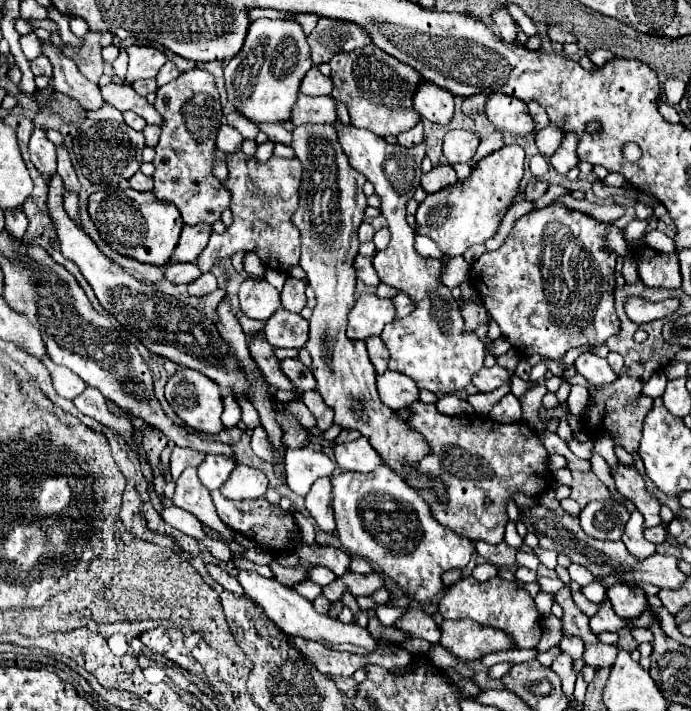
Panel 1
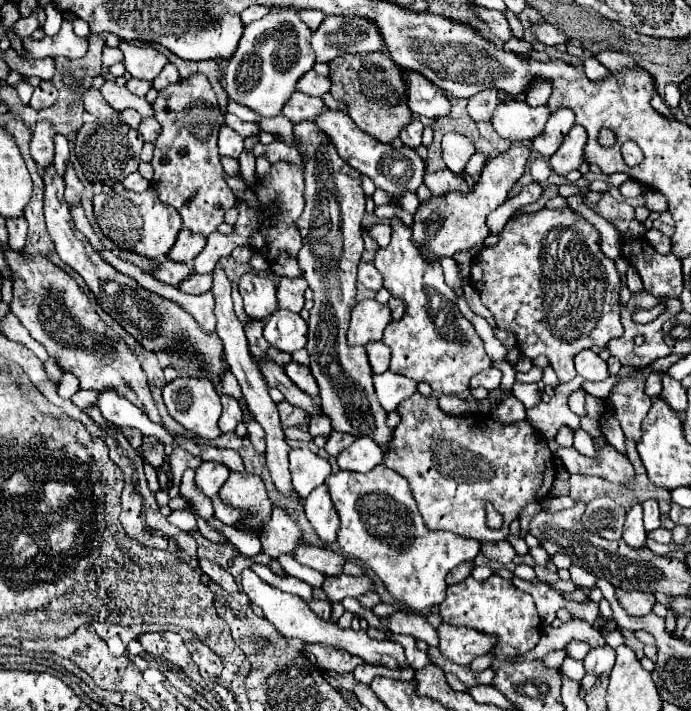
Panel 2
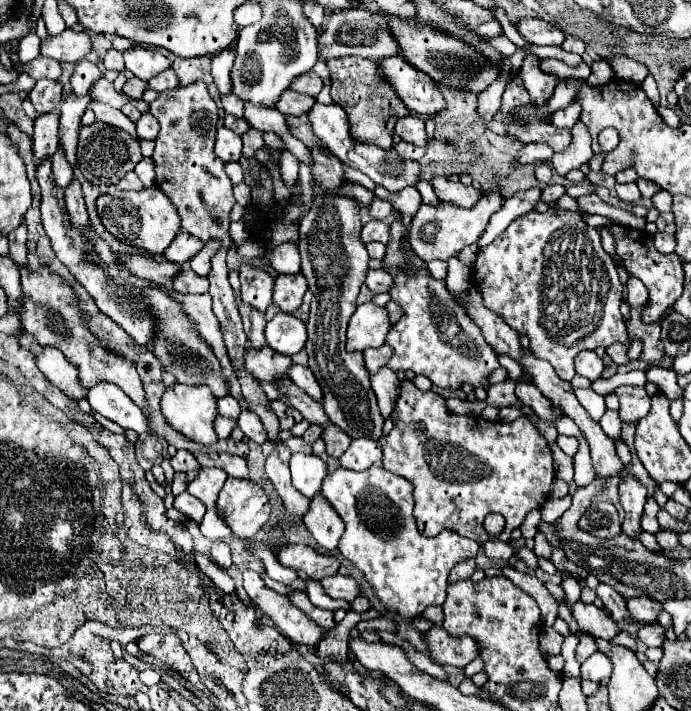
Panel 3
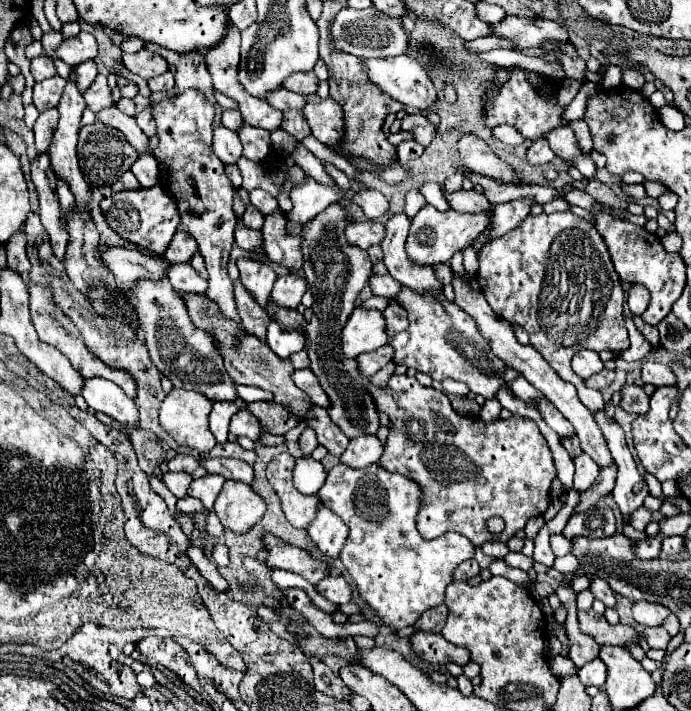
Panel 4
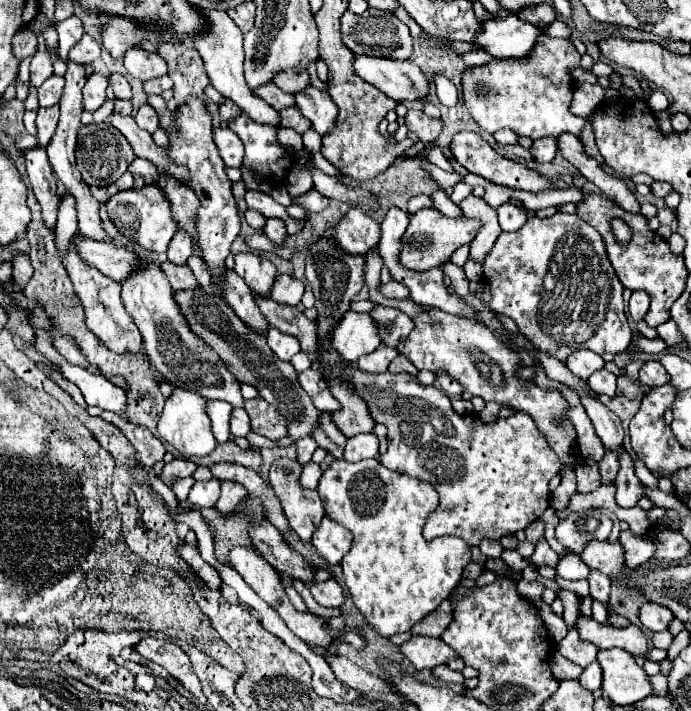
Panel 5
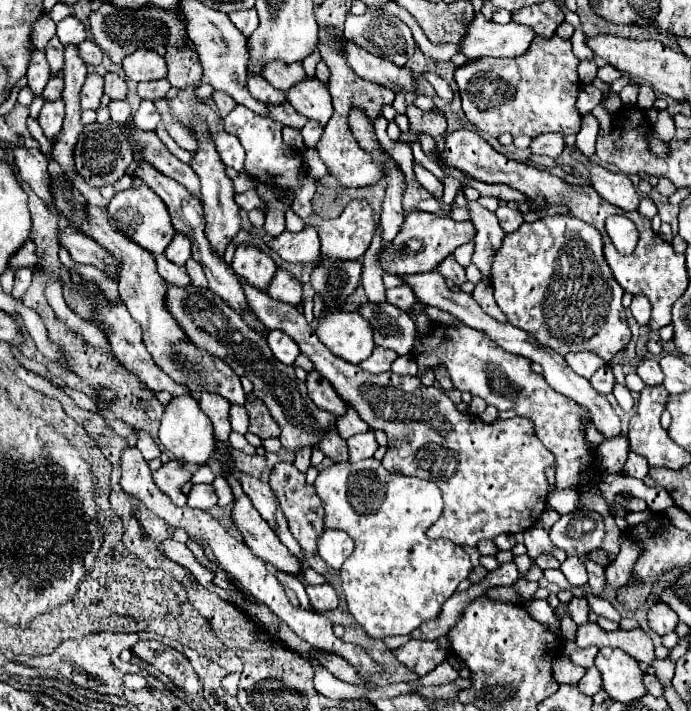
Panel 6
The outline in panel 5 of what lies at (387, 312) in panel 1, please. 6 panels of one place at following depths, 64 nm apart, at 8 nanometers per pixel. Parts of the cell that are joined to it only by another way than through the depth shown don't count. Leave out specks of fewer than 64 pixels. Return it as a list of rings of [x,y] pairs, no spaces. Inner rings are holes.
[[[352,310],[342,316],[336,328],[332,328],[328,340],[332,348],[336,348],[336,352],[350,364],[356,364],[360,356],[372,354],[380,344],[374,320],[368,314],[358,314]]]

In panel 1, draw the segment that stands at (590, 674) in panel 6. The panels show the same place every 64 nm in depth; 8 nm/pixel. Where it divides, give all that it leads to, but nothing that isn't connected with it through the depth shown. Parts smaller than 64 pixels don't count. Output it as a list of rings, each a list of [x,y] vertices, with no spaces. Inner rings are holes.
[[[602,642],[586,644],[582,658],[588,666],[598,670],[602,666],[612,666],[614,660],[616,660],[616,652],[618,652],[618,648],[612,646],[612,644],[602,644]]]

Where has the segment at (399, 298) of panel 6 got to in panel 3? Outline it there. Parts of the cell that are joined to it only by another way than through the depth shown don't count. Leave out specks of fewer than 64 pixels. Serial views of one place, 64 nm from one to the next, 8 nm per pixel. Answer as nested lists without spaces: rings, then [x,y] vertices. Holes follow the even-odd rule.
[[[368,270],[366,286],[368,286],[374,294],[390,292],[390,288],[392,288],[392,276],[388,276],[388,272],[384,272],[384,270]]]

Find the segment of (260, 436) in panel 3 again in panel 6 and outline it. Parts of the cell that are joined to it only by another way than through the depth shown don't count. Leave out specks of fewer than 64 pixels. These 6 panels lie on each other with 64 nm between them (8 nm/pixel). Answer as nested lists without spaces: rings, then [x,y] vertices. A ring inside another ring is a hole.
[[[230,406],[230,424],[232,424],[232,430],[238,432],[238,434],[246,434],[248,432],[248,412],[244,406]]]

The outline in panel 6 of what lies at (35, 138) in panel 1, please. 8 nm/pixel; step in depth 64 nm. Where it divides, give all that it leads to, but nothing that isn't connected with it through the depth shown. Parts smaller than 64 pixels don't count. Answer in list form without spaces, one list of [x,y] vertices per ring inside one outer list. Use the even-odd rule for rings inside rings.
[[[58,98],[54,102],[46,100],[38,122],[48,138],[56,138],[60,132],[60,124],[64,122],[64,100],[62,98]]]

